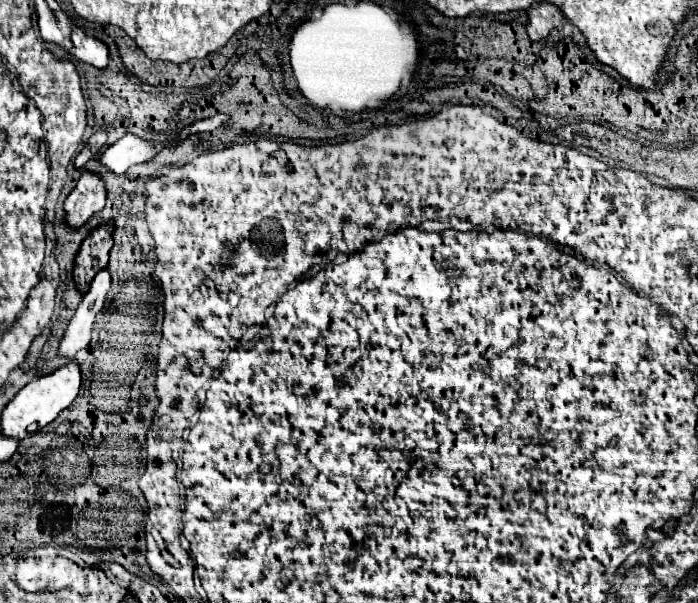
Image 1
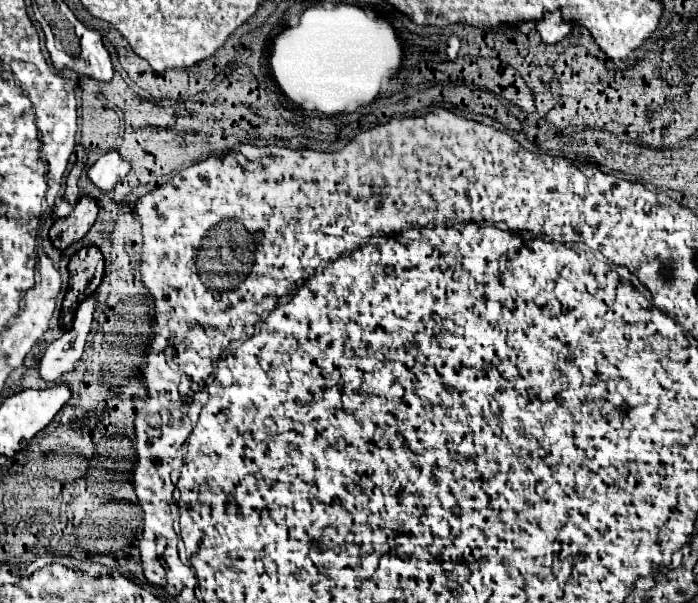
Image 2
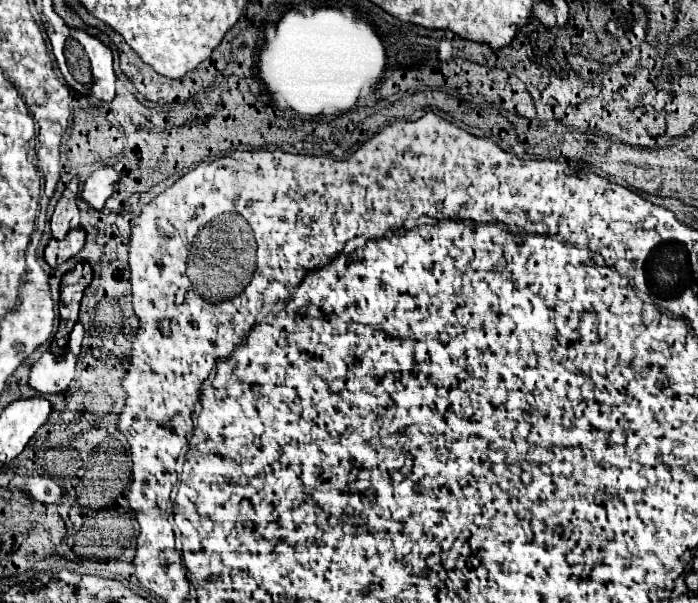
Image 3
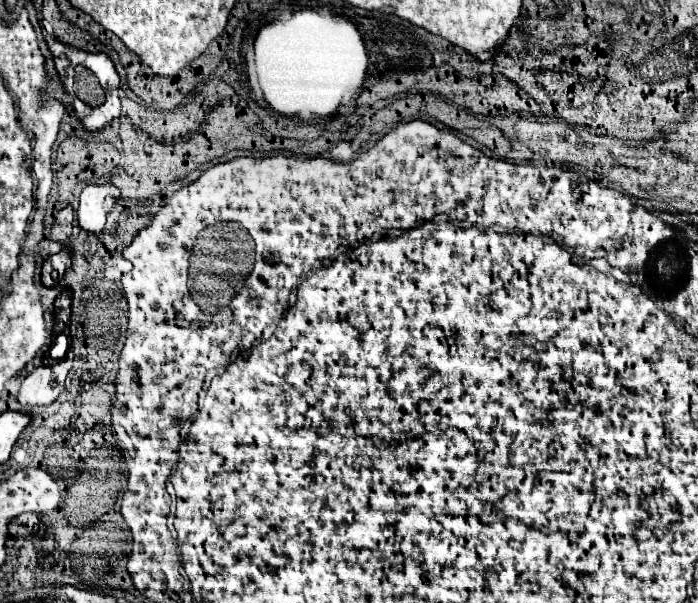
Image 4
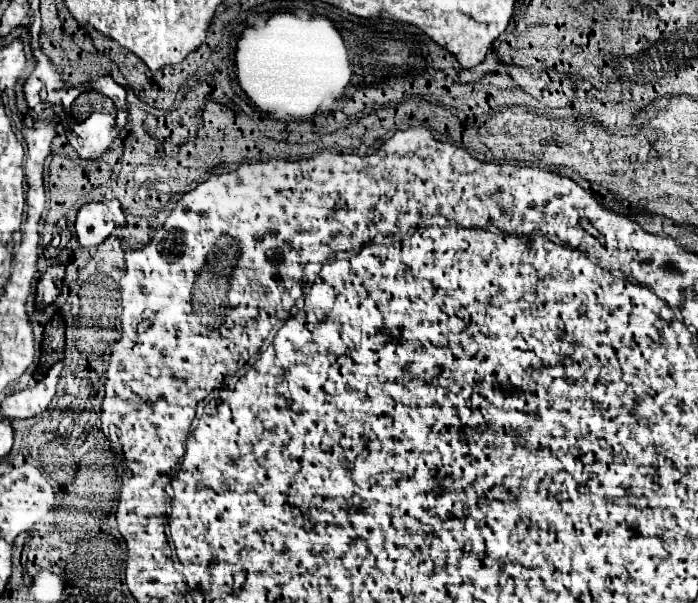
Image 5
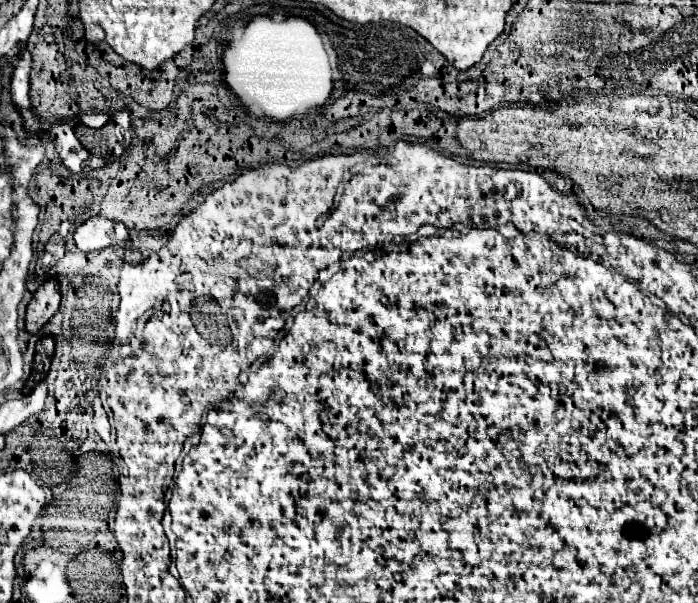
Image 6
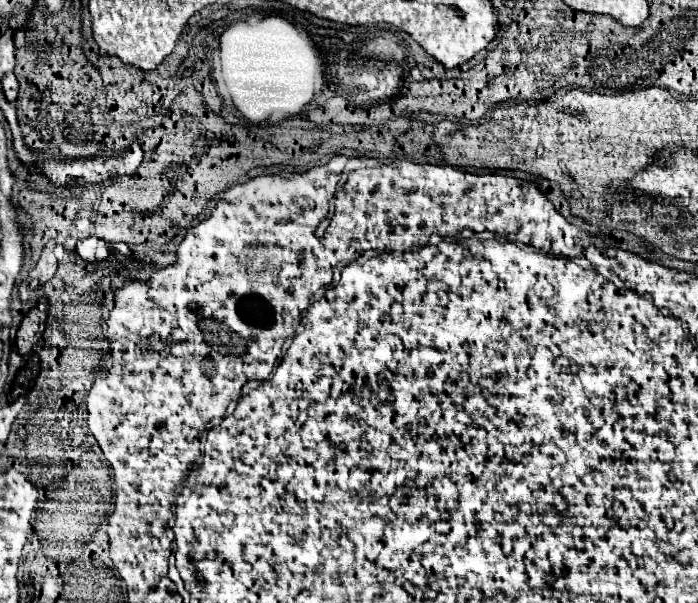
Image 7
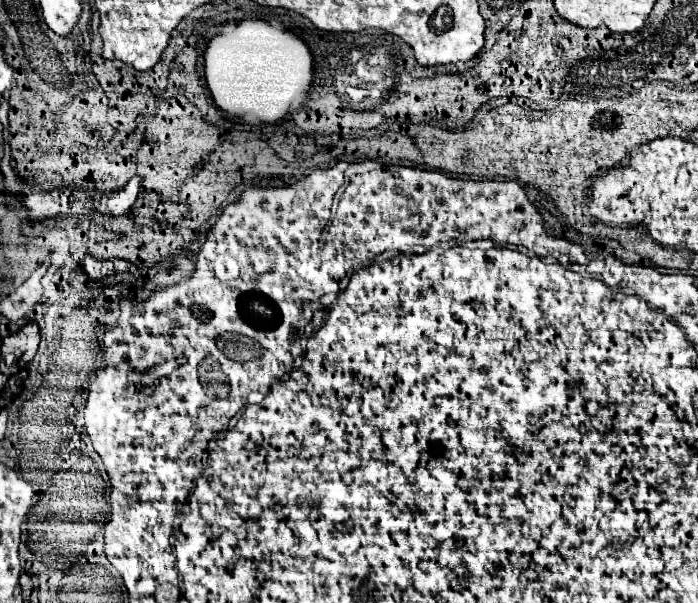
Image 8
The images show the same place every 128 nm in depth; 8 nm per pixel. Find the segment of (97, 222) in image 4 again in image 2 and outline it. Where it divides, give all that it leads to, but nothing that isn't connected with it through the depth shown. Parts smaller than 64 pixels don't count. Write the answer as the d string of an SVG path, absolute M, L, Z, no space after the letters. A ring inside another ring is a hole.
M114 150L114 152L102 154L94 162L94 166L88 170L88 180L96 188L100 188L104 192L110 192L116 186L116 182L128 174L128 170L130 170L130 164L126 164L122 160L122 156Z

